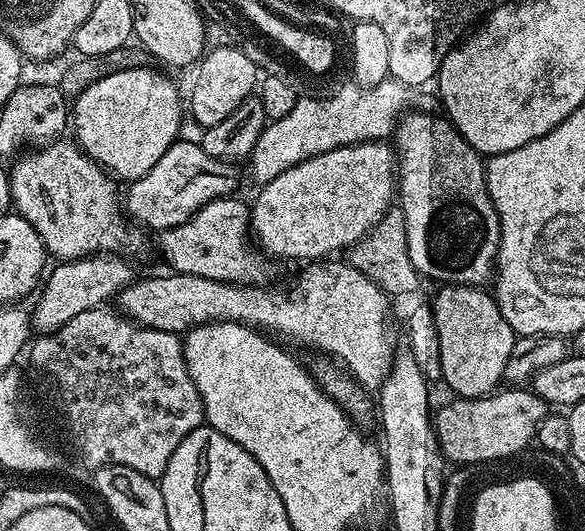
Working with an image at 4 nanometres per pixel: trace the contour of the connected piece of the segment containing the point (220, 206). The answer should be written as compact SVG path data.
M238 197L208 201L192 217L157 236L162 255L180 275L208 277L212 281L243 285L270 285L278 275L279 264L252 242L251 208Z

